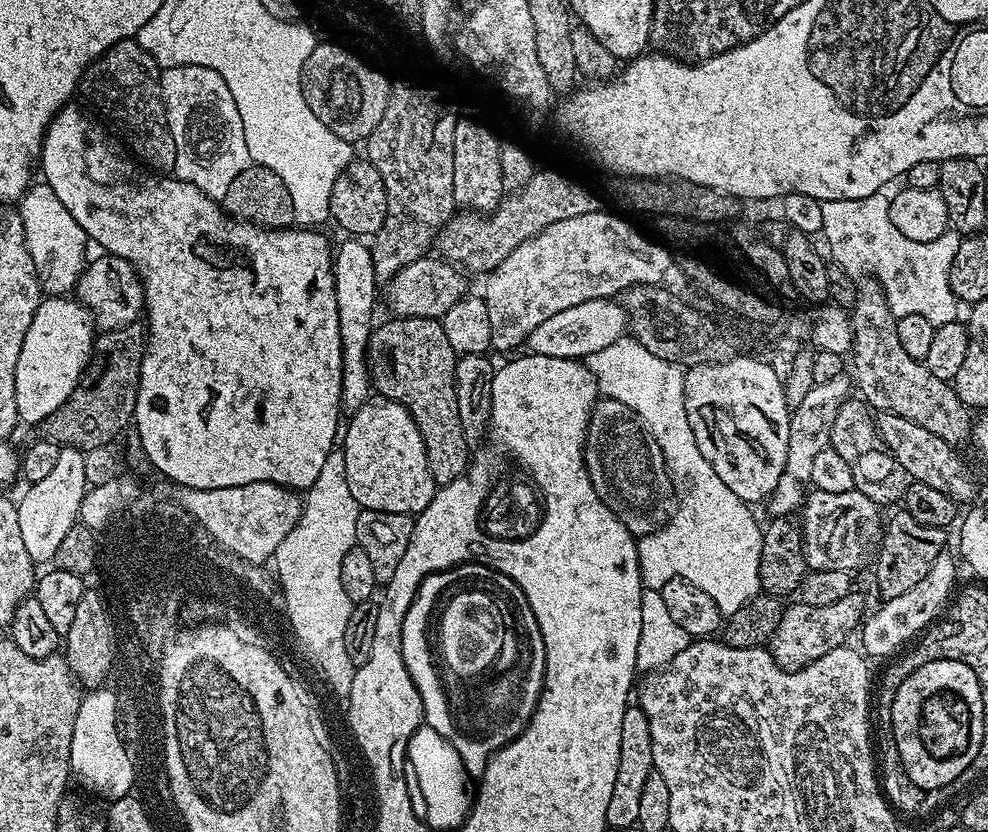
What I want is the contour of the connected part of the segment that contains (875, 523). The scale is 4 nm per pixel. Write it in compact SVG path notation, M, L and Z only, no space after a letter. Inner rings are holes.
M815 490L807 493L802 505L802 531L804 534L804 553L811 571L842 570L855 573L864 560L864 551L882 540L881 505L876 504L866 494L858 491L830 494Z

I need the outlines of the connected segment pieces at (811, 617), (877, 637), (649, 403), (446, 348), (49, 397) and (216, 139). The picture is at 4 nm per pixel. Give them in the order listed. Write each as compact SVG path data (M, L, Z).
M859 590L849 592L846 598L830 606L810 606L803 602L788 604L778 624L778 630L772 635L770 651L778 666L786 669L805 668L810 662L830 654L830 650L843 648L849 643L848 635L861 627L869 611L868 600Z
M945 550L940 553L934 566L930 566L930 574L926 574L926 578L922 578L922 582L918 582L918 586L910 586L910 590L906 590L906 594L887 597L883 601L884 605L876 613L873 611L863 621L859 636L861 635L860 640L864 643L863 651L869 657L888 655L891 657L893 654L899 653L909 641L919 637L924 629L941 615L942 609L949 603L950 597L953 595L952 587L956 584L957 557L955 555L952 557L950 552Z
M623 338L612 346L590 354L586 363L596 380L597 389L631 408L645 433L661 444L658 450L661 457L702 456L698 442L694 442L694 430L690 430L690 418L686 418L681 392L685 369L679 364L671 364L666 362L666 358L650 354L650 350L646 350L646 346L642 346L635 338Z
M417 316L388 318L385 324L377 323L369 338L367 358L368 369L371 372L371 387L383 399L401 404L414 418L422 434L422 442L426 446L430 474L436 485L454 482L454 478L467 472L470 467L470 459L468 460L470 447L462 432L462 423L458 416L458 401L455 398L455 366L458 353L450 346L450 338L446 338L443 323L439 319L431 320Z
M67 295L41 299L34 322L30 322L30 330L26 330L26 342L22 342L22 354L18 354L14 378L18 414L25 425L43 425L46 418L67 402L72 391L81 384L93 351L94 317L91 310Z
M206 66L165 68L160 81L176 151L175 179L198 186L200 192L205 192L214 201L223 201L226 190L230 190L230 182L252 164L242 114L238 114L238 106L234 106L230 86L226 86L218 70Z

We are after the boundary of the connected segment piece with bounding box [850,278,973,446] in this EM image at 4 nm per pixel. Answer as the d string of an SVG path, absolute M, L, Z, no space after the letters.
M874 278L863 279L854 304L852 317L853 351L850 364L854 366L852 381L859 397L876 412L898 414L953 446L971 437L972 414L957 397L956 389L935 377L921 360L910 357L899 341L897 317L885 301L885 292Z

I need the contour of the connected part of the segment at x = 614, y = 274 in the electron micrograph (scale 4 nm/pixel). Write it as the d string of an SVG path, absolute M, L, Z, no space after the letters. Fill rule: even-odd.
M605 210L594 214L578 214L576 220L565 218L563 222L554 222L554 226L546 226L540 236L522 242L522 246L518 246L518 250L514 250L506 262L483 277L482 295L486 311L490 313L493 349L497 344L513 344L515 349L519 349L527 341L530 330L535 330L539 324L546 322L546 318L559 314L564 308L578 306L588 300L611 299L634 285L654 285L663 281L663 276L674 268L673 253L663 243L660 245L647 240L630 221L623 220L628 218L623 215L611 216L610 212ZM572 236L580 236L580 252L575 252L576 240Z

